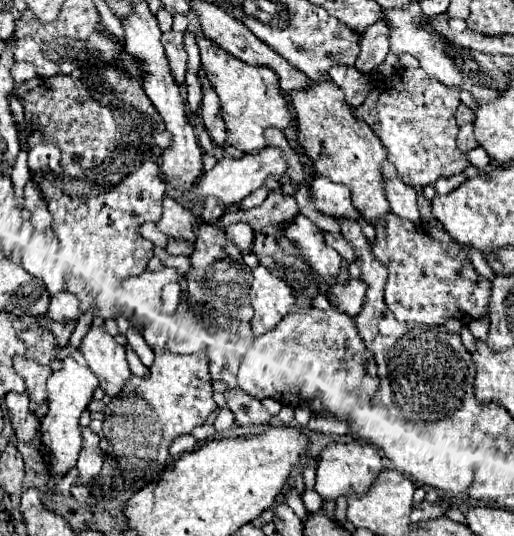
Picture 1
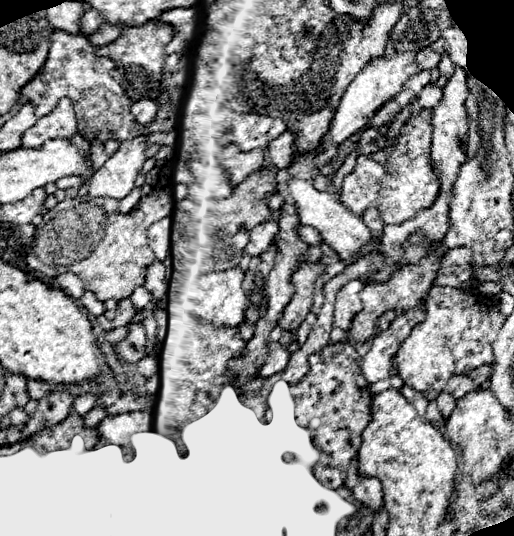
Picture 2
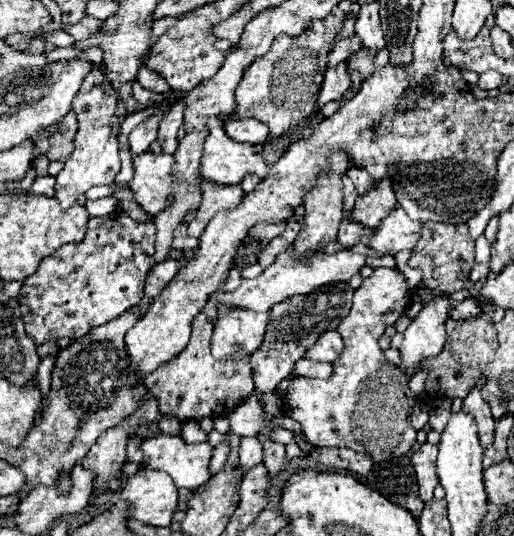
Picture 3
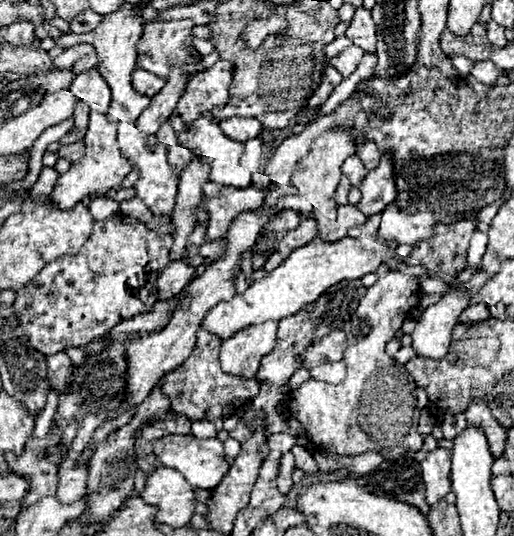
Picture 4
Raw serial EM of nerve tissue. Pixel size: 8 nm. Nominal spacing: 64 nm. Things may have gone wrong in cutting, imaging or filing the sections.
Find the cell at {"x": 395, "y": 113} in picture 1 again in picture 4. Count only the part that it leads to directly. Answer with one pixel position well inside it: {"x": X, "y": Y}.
{"x": 103, "y": 166}

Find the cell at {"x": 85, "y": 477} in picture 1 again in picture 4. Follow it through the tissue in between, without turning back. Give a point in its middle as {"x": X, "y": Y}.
{"x": 435, "y": 467}

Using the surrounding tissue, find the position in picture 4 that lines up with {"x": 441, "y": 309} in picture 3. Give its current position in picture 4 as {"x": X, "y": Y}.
{"x": 445, "y": 311}

